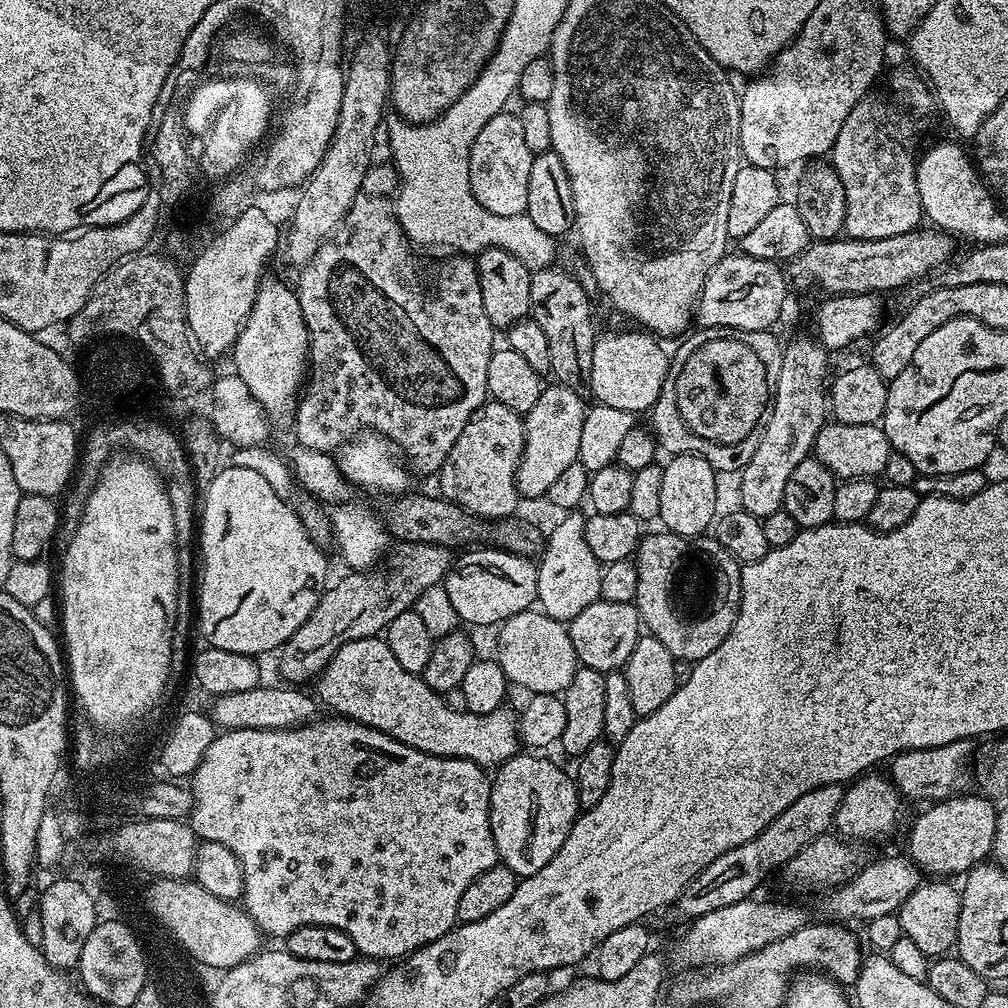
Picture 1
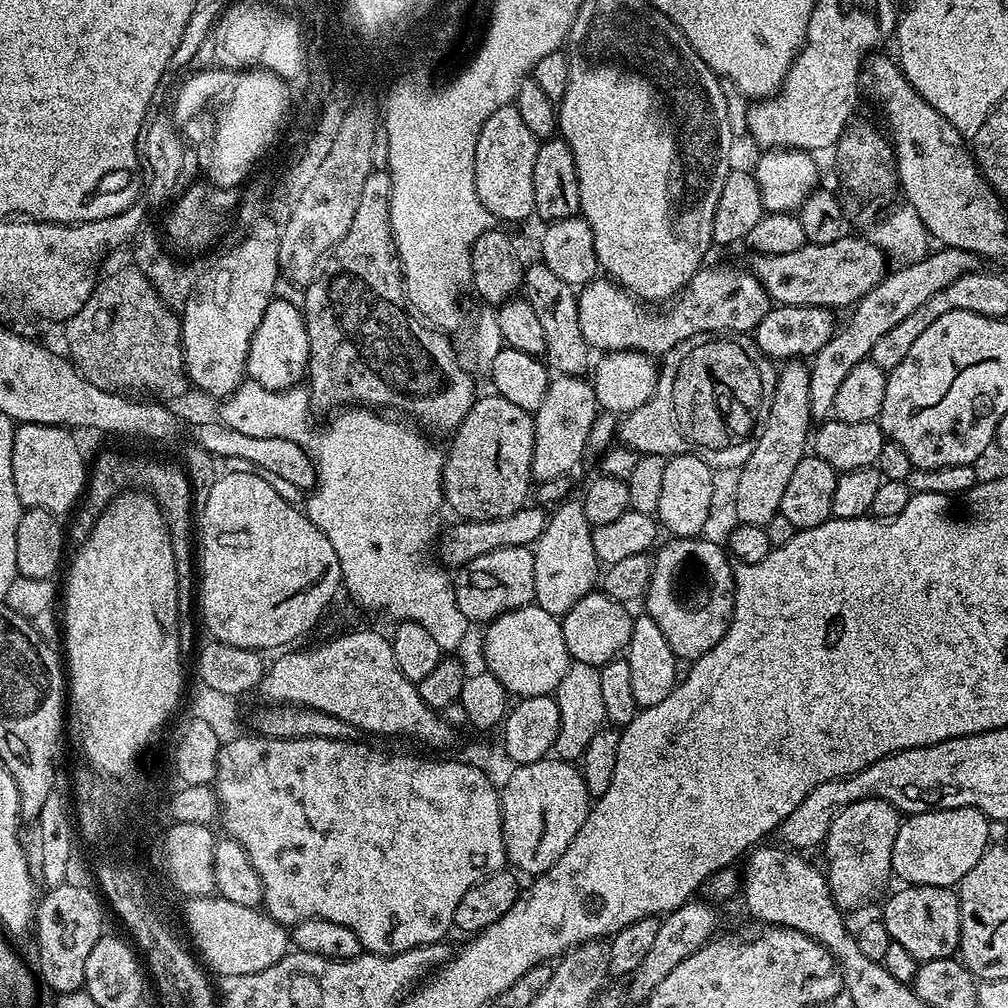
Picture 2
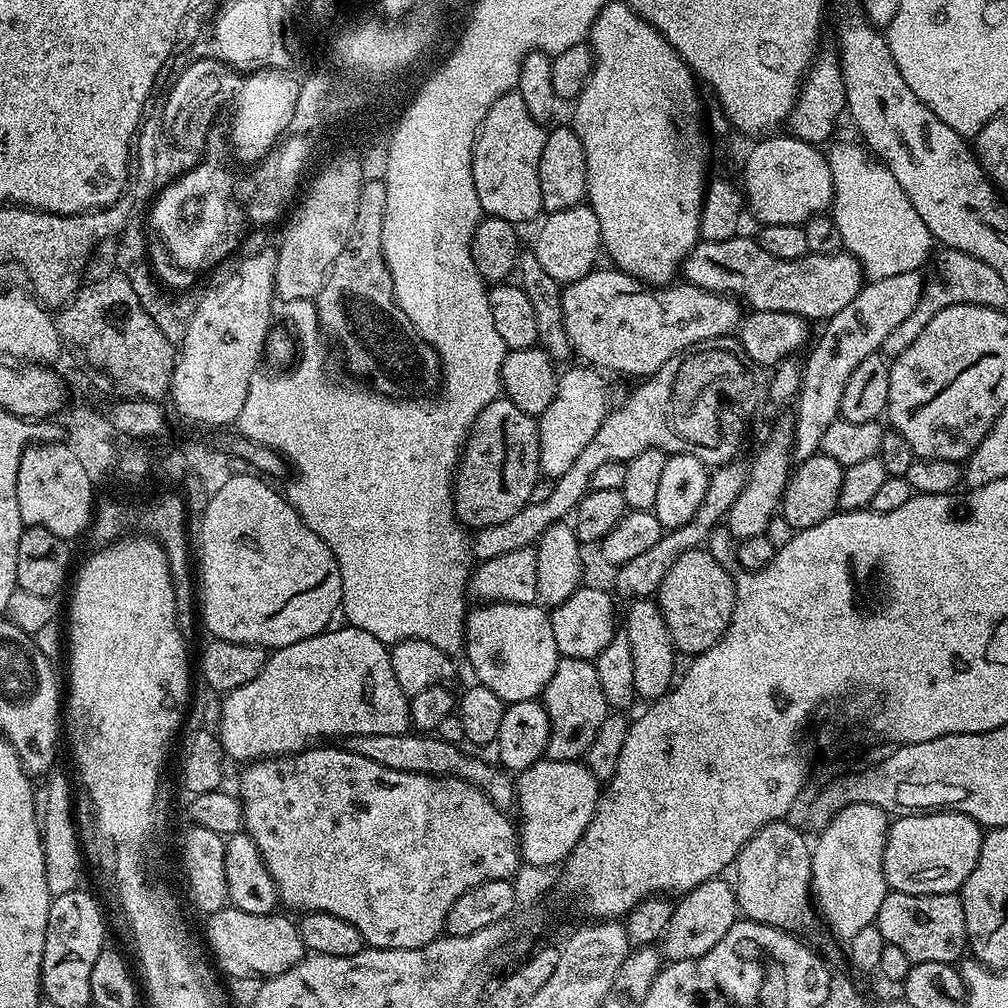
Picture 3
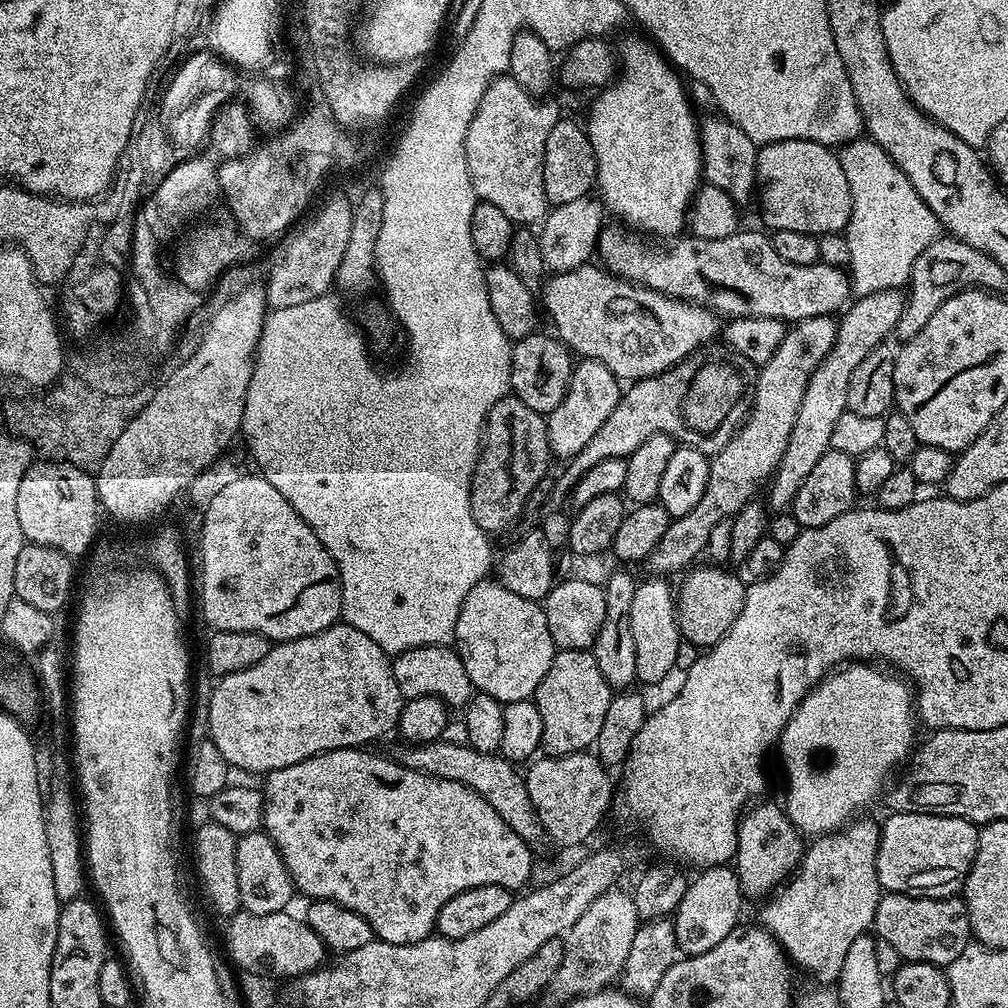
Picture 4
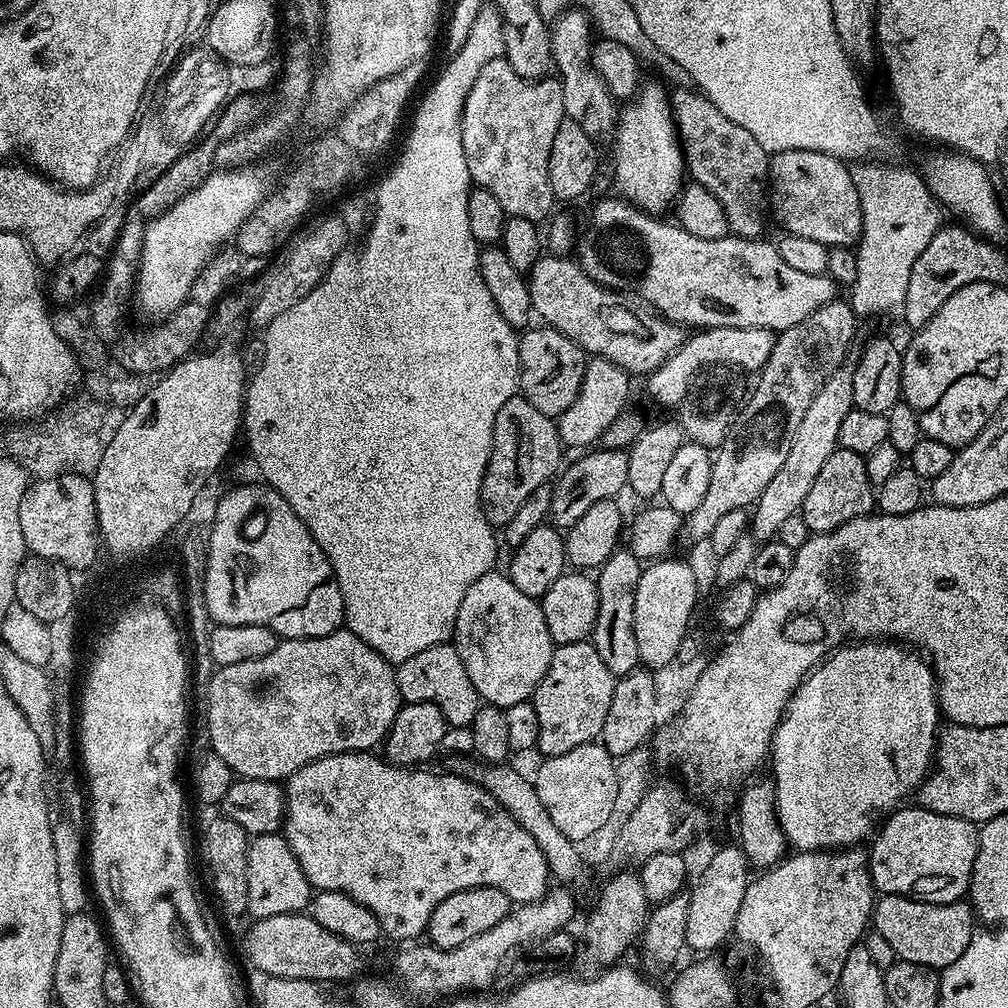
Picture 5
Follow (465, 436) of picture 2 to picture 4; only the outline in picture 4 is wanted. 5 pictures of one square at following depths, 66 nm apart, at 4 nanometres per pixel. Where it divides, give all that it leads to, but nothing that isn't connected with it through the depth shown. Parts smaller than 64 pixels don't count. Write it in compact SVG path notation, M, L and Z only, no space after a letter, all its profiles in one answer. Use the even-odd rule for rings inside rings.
M509 394L488 412L488 421L484 424L486 439L482 444L480 460L476 464L476 472L472 475L472 493L470 494L470 510L474 514L474 522L482 526L489 534L508 528L528 508L528 495L536 489L543 476L549 475L548 463L554 460L548 441L548 421L541 413L530 410L526 402L517 400Z

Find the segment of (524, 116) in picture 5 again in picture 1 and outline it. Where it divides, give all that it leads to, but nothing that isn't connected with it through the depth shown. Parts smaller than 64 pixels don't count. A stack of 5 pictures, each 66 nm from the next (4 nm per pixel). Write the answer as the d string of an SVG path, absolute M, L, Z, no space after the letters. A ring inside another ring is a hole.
M505 110L499 112L482 130L478 130L478 138L474 138L474 146L470 150L470 190L474 198L490 214L499 216L523 216L527 213L526 190L530 186L530 166L533 153L530 146L526 146L526 137L522 135L522 122L515 111Z

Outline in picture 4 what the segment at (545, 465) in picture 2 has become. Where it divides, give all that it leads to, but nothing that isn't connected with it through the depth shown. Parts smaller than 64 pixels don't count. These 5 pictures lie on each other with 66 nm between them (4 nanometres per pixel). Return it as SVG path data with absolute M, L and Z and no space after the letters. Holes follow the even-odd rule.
M581 359L572 369L572 377L566 390L566 398L558 406L558 410L547 413L548 441L553 457L571 458L576 456L594 438L602 422L610 418L610 410L618 406L622 395L621 381L602 362Z

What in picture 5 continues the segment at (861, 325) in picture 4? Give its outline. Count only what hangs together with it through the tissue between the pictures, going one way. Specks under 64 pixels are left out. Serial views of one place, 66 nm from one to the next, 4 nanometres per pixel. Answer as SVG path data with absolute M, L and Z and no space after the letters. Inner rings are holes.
M841 366L835 368L826 378L824 385L814 394L802 422L798 422L798 430L794 430L794 438L790 438L790 450L786 453L786 462L770 478L766 490L756 499L750 509L750 535L753 540L763 542L775 538L778 526L791 515L799 513L806 502L806 494L810 486L814 486L814 478L818 478L818 470L822 470L826 458L834 454L838 447L838 430L846 414L854 407L854 378L852 368Z

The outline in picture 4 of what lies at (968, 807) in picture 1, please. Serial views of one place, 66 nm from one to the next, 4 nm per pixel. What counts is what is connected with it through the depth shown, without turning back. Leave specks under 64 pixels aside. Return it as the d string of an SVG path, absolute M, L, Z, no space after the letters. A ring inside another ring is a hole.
M892 812L889 817L880 830L876 859L881 889L930 898L957 895L976 857L977 825L957 816L932 816L928 812Z

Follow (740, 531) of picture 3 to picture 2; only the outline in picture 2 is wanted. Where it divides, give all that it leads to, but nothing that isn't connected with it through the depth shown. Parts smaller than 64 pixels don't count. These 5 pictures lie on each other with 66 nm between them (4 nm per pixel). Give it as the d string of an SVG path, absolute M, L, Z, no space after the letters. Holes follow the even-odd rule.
M799 359L789 360L779 369L771 389L772 408L766 426L736 480L736 520L741 524L764 526L779 513L782 494L790 482L798 462L810 448L810 433L814 428L810 410L809 365Z

